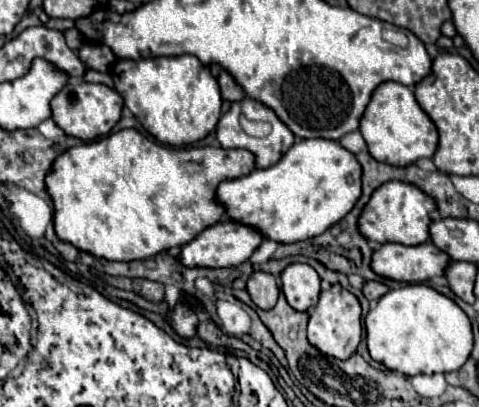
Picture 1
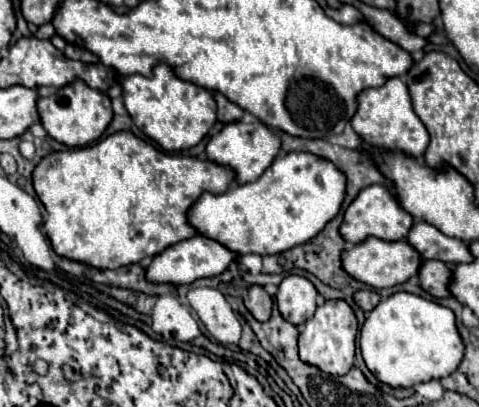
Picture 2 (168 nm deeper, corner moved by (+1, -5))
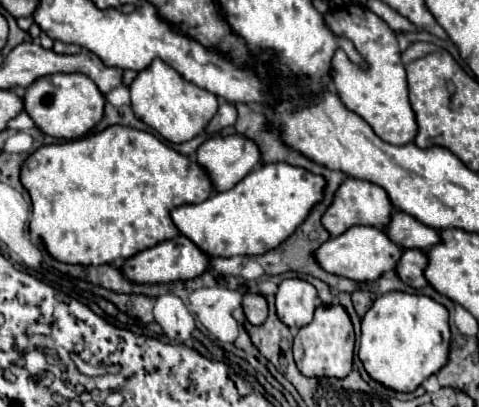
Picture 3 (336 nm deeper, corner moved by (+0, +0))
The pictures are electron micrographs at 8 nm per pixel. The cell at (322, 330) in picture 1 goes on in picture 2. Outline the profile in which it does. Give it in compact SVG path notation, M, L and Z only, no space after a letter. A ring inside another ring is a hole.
M327 300L317 308L315 316L307 320L299 334L299 358L305 364L317 366L321 372L331 376L343 376L351 370L355 358L357 318L345 300Z

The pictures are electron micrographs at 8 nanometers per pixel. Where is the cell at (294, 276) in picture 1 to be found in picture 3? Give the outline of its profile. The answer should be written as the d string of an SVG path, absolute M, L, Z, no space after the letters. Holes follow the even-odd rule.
M284 279L276 293L276 311L288 327L304 327L312 321L318 293L316 287L304 279Z

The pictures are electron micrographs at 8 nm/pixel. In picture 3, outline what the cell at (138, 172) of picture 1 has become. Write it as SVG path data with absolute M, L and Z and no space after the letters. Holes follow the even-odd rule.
M112 125L82 139L40 147L24 161L20 181L32 197L30 231L44 241L54 259L78 265L104 265L116 259L130 259L138 251L178 237L180 231L174 227L170 211L184 203L200 203L214 193L214 185L202 165L174 151L154 135L124 125Z

